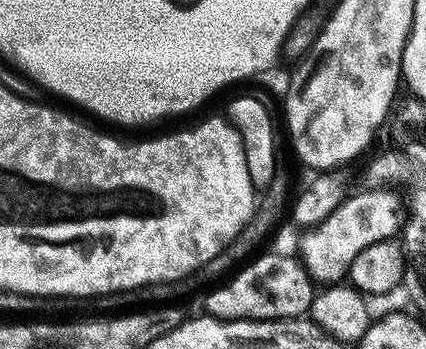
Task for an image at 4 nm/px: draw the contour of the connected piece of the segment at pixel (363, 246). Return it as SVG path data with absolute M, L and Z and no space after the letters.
M359 190L356 196L348 195L343 203L337 206L337 210L333 210L333 214L329 214L329 218L322 220L317 227L304 231L303 245L300 246L298 255L312 279L323 286L342 281L350 273L353 258L357 258L361 250L369 250L369 246L382 240L395 240L405 223L405 204L404 201L403 204L399 201L399 196L400 193L395 190Z

